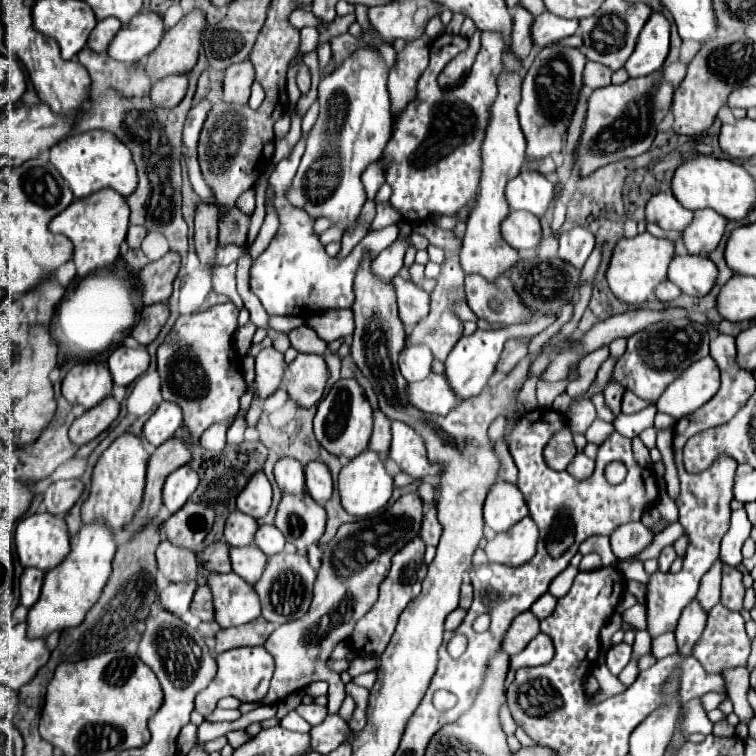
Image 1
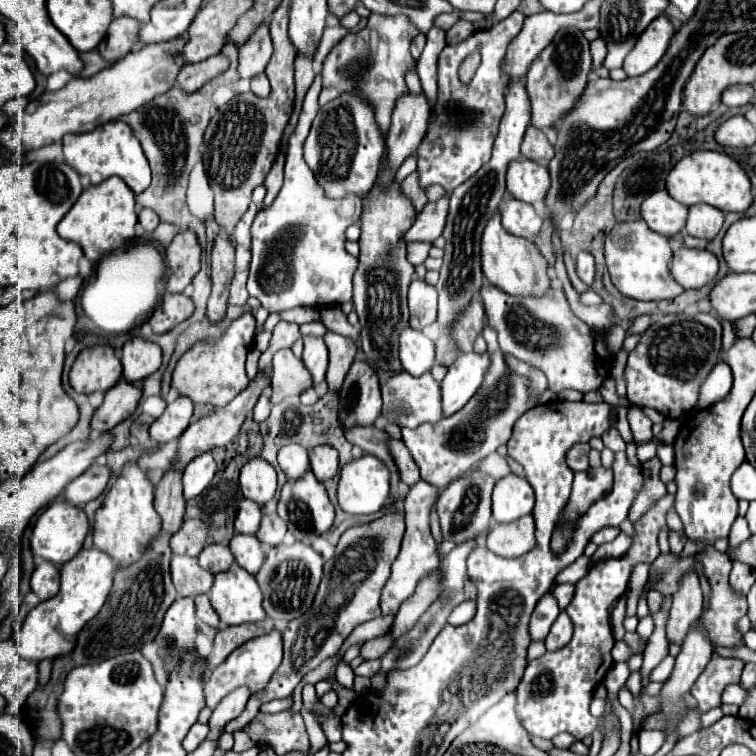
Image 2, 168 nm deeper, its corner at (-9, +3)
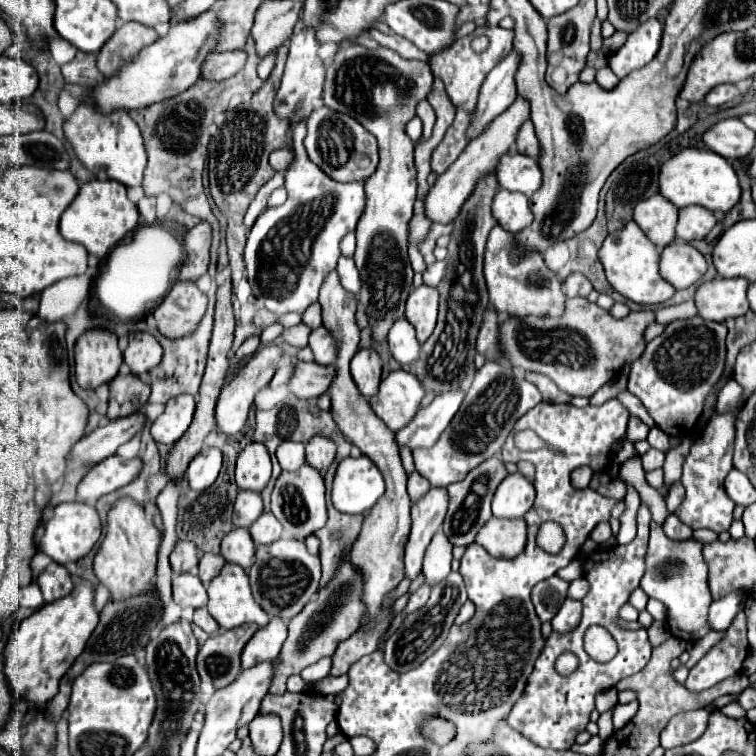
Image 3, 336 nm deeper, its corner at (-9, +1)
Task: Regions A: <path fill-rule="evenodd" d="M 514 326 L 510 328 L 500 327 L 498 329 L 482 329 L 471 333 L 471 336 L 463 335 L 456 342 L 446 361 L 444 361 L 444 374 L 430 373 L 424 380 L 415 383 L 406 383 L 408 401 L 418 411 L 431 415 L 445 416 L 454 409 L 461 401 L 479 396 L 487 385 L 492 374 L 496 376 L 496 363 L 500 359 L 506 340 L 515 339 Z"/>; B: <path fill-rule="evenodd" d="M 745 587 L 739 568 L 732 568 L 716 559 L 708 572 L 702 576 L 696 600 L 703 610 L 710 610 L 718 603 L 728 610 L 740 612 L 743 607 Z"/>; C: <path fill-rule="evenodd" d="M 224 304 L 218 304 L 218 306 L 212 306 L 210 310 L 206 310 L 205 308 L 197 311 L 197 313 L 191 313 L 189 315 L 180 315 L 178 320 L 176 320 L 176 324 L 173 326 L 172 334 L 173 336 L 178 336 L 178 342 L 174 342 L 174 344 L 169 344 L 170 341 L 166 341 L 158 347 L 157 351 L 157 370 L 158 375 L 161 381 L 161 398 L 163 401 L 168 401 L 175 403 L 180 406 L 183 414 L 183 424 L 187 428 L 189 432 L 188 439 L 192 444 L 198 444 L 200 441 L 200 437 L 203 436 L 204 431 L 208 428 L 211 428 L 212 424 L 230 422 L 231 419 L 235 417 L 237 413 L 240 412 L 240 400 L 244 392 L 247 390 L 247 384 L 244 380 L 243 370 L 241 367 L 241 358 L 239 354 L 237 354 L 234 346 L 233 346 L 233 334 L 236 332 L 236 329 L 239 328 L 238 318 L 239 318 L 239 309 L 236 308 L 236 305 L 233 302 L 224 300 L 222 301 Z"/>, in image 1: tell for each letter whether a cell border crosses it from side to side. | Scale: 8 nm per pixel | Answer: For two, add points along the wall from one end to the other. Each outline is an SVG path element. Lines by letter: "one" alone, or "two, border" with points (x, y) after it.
A: two, border (443, 374), (451, 390), (460, 401)
B: two, border (723, 564), (720, 571), (719, 602)
C: one

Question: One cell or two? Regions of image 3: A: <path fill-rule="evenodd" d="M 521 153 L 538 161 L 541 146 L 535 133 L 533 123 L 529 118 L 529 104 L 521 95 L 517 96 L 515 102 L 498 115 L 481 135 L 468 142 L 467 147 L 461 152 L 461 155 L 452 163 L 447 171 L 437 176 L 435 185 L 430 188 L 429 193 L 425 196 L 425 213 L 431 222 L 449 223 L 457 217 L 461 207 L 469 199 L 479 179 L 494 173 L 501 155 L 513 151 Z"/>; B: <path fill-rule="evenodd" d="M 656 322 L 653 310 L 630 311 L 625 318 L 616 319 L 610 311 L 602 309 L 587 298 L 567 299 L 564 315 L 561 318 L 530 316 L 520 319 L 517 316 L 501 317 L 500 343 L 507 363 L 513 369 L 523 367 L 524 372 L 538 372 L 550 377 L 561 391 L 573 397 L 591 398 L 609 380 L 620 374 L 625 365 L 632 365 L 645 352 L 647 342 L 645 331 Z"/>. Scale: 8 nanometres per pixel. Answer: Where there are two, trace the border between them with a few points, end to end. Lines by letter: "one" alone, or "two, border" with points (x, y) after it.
A: two, border (528, 116), (520, 125), (515, 135), (513, 148)
B: one

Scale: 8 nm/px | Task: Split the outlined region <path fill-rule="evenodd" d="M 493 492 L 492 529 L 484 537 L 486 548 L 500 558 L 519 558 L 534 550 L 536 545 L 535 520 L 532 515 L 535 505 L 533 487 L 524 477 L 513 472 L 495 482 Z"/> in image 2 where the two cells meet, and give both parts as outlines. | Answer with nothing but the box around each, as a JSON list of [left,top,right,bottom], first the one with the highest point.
[[492,472,535,523],[484,514,536,558]]

